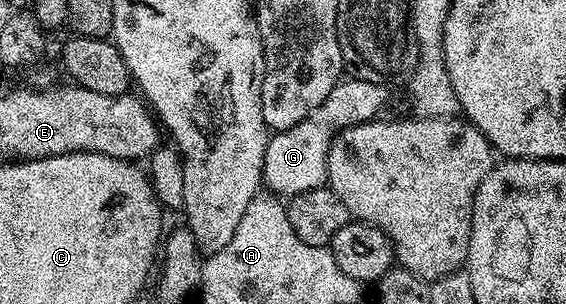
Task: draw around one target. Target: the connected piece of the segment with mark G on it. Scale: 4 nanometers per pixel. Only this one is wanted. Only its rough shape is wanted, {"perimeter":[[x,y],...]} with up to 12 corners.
{"perimeter":[[342,79],[305,120],[268,139],[264,185],[324,187],[342,130],[374,121],[384,83]]}

